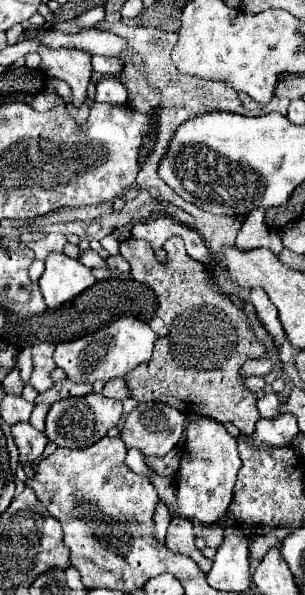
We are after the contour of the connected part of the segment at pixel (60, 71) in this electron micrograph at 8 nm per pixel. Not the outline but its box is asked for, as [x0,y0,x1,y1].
[39,49,91,107]

